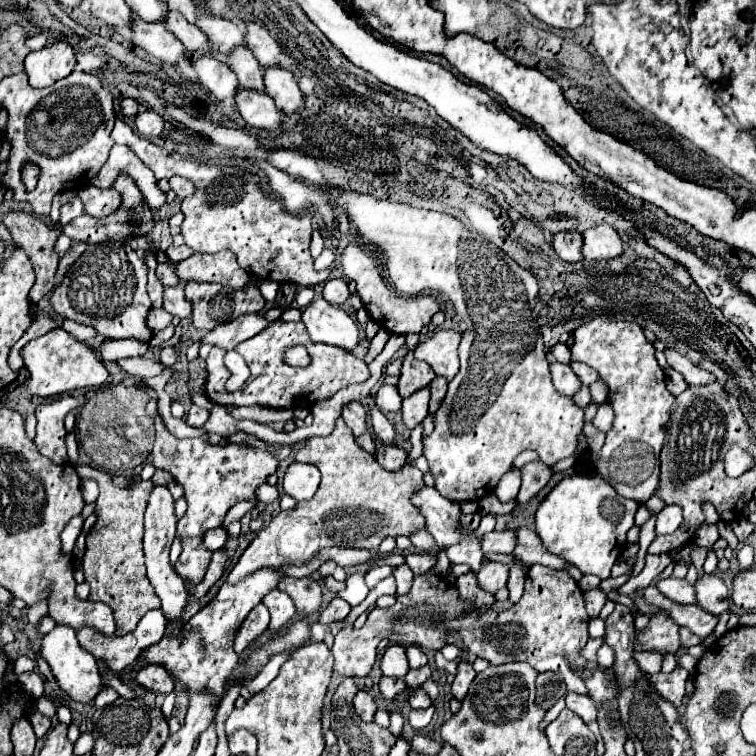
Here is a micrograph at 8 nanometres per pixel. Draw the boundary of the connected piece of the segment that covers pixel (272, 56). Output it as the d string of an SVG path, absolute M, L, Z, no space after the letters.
M253 22L247 24L247 46L249 46L249 50L253 50L255 58L261 62L261 66L265 66L265 68L279 66L277 58L281 56L281 48L263 26L253 24Z

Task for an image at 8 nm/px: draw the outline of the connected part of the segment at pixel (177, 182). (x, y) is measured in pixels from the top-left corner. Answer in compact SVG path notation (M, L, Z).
M173 176L171 180L169 180L169 184L171 184L171 190L177 194L177 196L181 196L181 198L187 198L189 194L195 194L195 184L191 182L191 180L187 180L187 178L183 178L183 176Z

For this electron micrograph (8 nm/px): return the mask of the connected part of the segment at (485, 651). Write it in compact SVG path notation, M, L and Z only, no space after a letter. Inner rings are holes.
M535 564L535 566L529 568L529 576L525 580L525 592L523 592L521 600L515 606L511 606L507 602L505 604L495 602L493 606L487 606L487 608L481 608L481 610L471 610L471 614L467 614L465 618L463 618L463 614L459 614L459 610L461 610L461 600L457 598L457 588L453 584L449 584L447 580L437 578L433 572L425 572L421 576L415 576L411 592L405 594L405 596L397 596L397 602L391 608L373 608L369 612L369 618L367 618L363 628L359 628L359 630L357 628L339 630L335 634L335 644L331 648L335 664L333 664L331 684L327 688L327 696L325 696L325 715L321 718L323 734L326 734L330 729L327 708L329 708L331 698L337 686L339 686L339 682L347 677L367 676L367 672L371 670L371 666L375 662L375 648L377 648L379 640L383 640L383 638L389 638L391 642L401 642L403 646L421 644L421 646L431 648L431 650L439 650L445 642L451 642L451 644L455 644L459 648L467 648L469 652L477 654L479 658L489 660L491 664L505 664L505 662L523 660L523 662L529 662L539 672L547 672L547 670L561 672L563 678L565 678L567 690L587 694L587 686L585 686L583 678L577 674L577 670L581 672L581 670L595 670L597 668L579 654L579 650L589 640L589 634L587 634L589 616L585 612L585 602L583 602L581 588L575 584L575 580L567 572Z

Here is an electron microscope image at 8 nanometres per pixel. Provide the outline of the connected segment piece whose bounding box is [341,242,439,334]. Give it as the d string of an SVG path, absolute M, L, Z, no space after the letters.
M351 242L345 250L343 250L343 258L341 258L341 274L345 278L351 278L357 284L357 292L363 300L365 310L371 314L371 320L385 328L391 334L419 334L423 326L429 324L431 316L439 310L439 304L435 298L429 296L421 296L421 298L399 298L395 291L383 282L381 274L379 274L379 262L371 256L371 252L359 244L359 242Z

